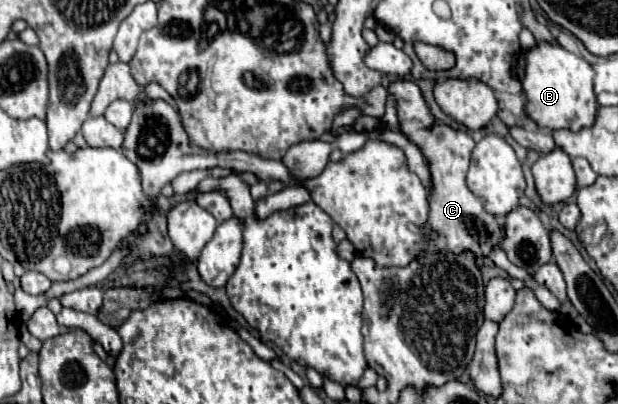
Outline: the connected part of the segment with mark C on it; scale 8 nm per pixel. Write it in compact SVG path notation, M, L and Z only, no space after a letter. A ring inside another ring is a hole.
M395 81L391 83L389 93L397 97L397 117L405 137L411 143L415 143L421 149L421 153L427 157L429 171L433 177L433 195L429 197L429 207L431 207L429 225L439 233L439 237L429 243L427 253L473 251L477 257L487 257L493 245L501 243L503 231L497 219L485 211L483 201L475 197L465 183L465 173L471 163L471 151L475 147L475 141L471 139L469 133L455 131L443 123L437 123L415 83ZM429 125L433 125L433 129L429 129Z

